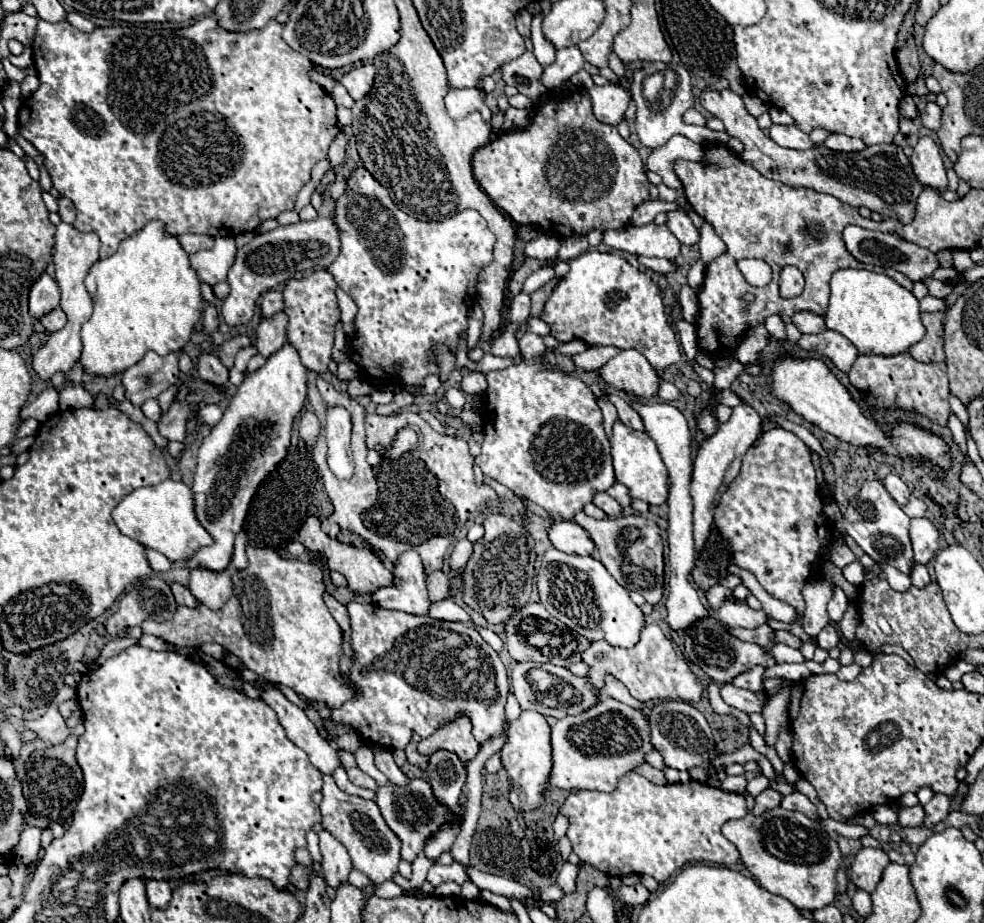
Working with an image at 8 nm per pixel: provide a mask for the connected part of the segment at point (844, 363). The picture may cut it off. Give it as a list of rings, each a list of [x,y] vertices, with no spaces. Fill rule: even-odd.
[[[825,330],[821,334],[805,334],[797,340],[797,346],[829,358],[841,372],[849,372],[851,364],[859,356],[857,348],[835,330]]]

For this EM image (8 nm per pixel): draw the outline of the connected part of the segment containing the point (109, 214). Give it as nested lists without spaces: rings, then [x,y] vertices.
[[[207,16],[193,26],[177,30],[151,30],[145,26],[109,26],[97,28],[87,34],[73,28],[69,22],[45,22],[39,20],[33,38],[33,62],[39,74],[41,86],[35,94],[23,100],[19,110],[21,134],[45,154],[45,168],[53,180],[53,186],[61,196],[73,200],[77,208],[75,228],[81,232],[97,232],[101,238],[101,258],[109,258],[117,252],[121,240],[143,228],[151,220],[161,220],[167,232],[173,236],[181,234],[207,234],[207,236],[237,236],[253,232],[261,222],[277,218],[281,212],[293,210],[299,190],[311,180],[311,170],[319,160],[327,158],[327,150],[335,136],[341,132],[333,98],[309,78],[313,64],[303,54],[297,54],[283,38],[283,24],[269,20],[263,30],[249,32],[227,32],[219,26],[215,16]]]

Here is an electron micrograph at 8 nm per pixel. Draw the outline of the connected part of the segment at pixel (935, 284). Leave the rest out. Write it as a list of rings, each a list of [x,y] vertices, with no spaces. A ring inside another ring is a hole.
[[[927,278],[925,284],[927,284],[927,288],[929,288],[929,294],[935,296],[935,298],[947,298],[947,296],[951,294],[951,290],[953,290],[951,284],[939,282],[939,280],[935,280],[935,278]]]

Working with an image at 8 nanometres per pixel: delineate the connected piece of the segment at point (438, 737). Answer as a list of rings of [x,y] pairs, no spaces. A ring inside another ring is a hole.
[[[465,712],[457,714],[455,720],[441,726],[429,738],[419,740],[419,744],[417,744],[417,750],[423,756],[429,756],[439,748],[455,752],[463,762],[469,762],[469,760],[473,760],[477,756],[479,744],[475,742],[475,738],[471,734],[471,722],[469,722]]]

